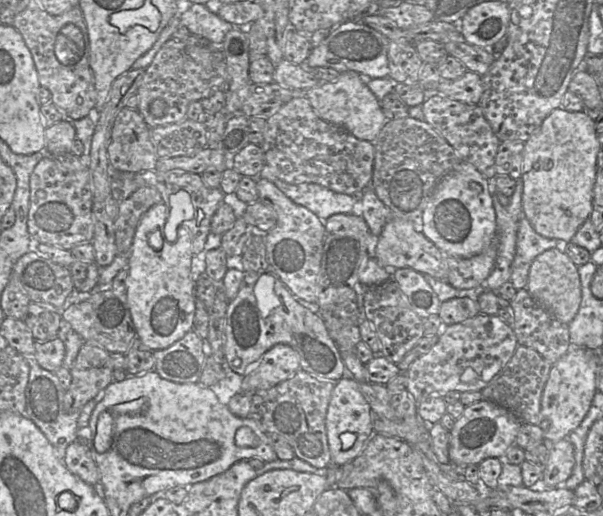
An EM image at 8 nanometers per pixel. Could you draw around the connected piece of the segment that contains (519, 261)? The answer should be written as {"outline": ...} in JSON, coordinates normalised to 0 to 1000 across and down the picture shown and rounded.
{"outline":[[[866,421],[861,428],[854,494],[847,512],[846,547],[854,560],[872,560],[881,512],[892,494],[915,481],[934,484],[935,471],[940,469],[894,455],[877,428]]]}

